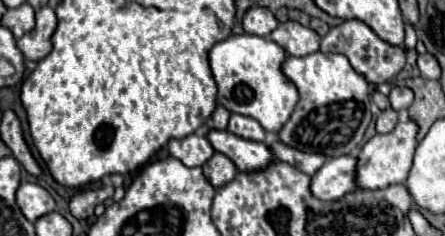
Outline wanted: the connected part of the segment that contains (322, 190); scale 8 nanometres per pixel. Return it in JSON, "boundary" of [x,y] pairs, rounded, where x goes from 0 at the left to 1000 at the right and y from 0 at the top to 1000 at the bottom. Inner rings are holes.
{"boundary":[[[796,657],[737,674],[724,699],[724,716],[715,716],[715,733],[697,750],[697,809],[719,852],[755,852],[778,818],[800,809],[796,733],[800,733]]]}

